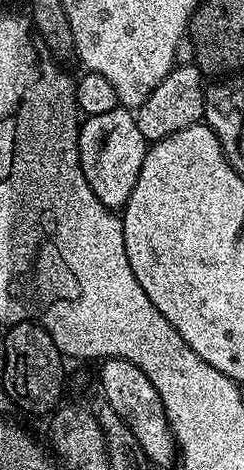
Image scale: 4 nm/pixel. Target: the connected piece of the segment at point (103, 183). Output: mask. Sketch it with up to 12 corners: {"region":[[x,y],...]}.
{"region":[[136,117],[85,118],[79,164],[105,209],[120,211],[147,149]]}

